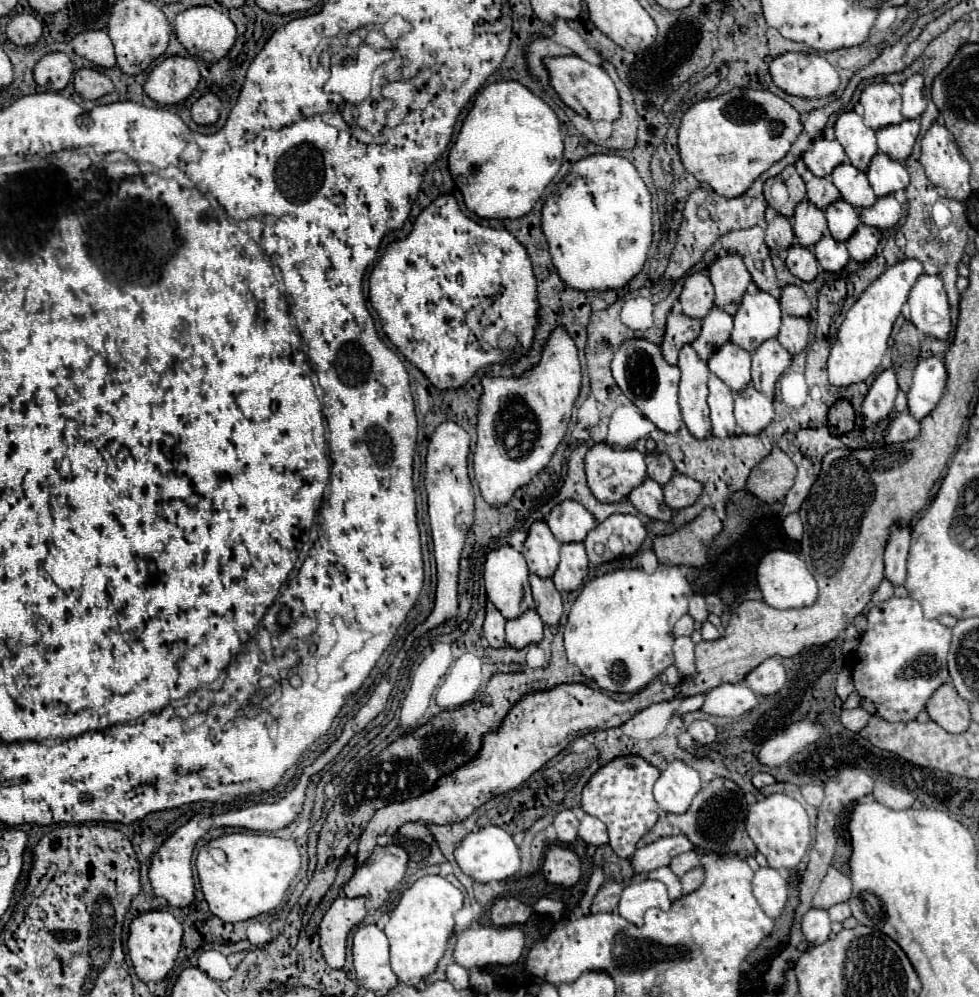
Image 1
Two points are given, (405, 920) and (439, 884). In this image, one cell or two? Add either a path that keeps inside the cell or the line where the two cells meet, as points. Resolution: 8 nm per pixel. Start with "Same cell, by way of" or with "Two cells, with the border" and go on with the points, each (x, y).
Same cell, by way of (427, 902)

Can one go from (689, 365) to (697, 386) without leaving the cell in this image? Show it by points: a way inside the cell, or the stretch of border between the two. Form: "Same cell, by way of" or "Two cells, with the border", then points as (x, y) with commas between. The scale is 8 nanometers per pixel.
Same cell, by way of (693, 376)

